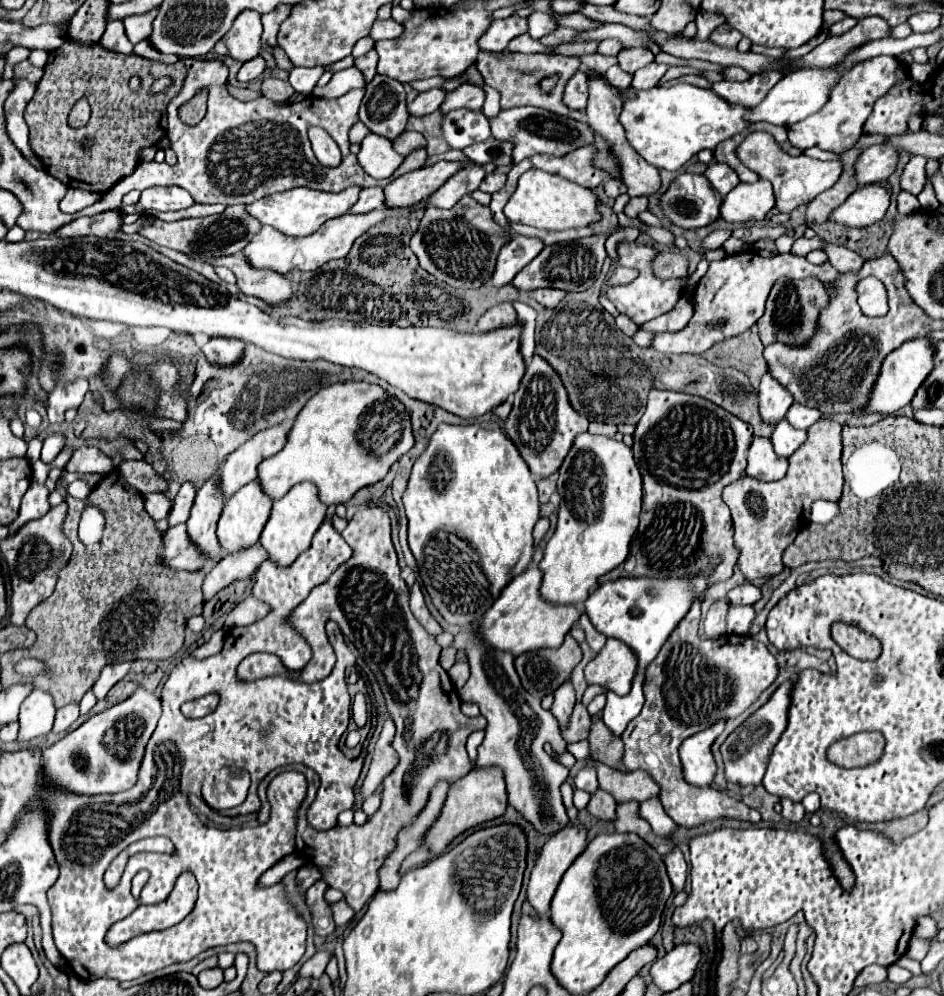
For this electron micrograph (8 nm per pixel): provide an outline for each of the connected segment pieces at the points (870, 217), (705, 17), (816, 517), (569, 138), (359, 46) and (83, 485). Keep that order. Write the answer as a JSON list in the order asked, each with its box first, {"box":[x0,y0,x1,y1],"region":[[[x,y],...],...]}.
[{"box":[831,182,891,226],"region":[[[889,182],[859,186],[847,200],[841,204],[833,214],[831,220],[845,224],[845,226],[871,226],[879,222],[887,208],[891,198],[891,186]]]},{"box":[695,12,723,40],"region":[[[699,12],[695,18],[697,24],[697,38],[699,40],[707,40],[709,32],[713,32],[713,24],[723,24],[723,16],[719,16],[719,12]]]},{"box":[811,500,837,524],"region":[[[817,500],[811,506],[811,522],[825,524],[831,520],[831,516],[837,516],[837,502],[829,500]]]},{"box":[491,106,595,164],"region":[[[519,106],[519,108],[507,108],[501,110],[491,122],[491,134],[499,142],[513,142],[513,164],[535,156],[535,154],[551,154],[551,156],[565,156],[581,146],[587,146],[595,140],[595,134],[585,122],[571,120],[567,116],[557,116],[553,112],[547,112],[543,108],[535,106]]]},{"box":[352,36,375,58],"region":[[[370,36],[363,37],[355,44],[352,51],[352,56],[354,58],[362,56],[373,49],[374,45],[375,41]]]},{"box":[67,480,91,500],"region":[[[75,480],[73,484],[69,484],[67,492],[75,498],[81,498],[81,500],[87,500],[89,494],[91,494],[91,486],[85,482],[85,480]]]}]

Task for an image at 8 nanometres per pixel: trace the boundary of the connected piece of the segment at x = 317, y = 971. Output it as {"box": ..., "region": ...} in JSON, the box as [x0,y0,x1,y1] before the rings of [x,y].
{"box":[299,952,331,978],"region":[[[317,952],[313,958],[309,958],[303,968],[299,970],[299,978],[303,976],[309,976],[309,978],[319,978],[325,974],[325,966],[327,962],[331,960],[331,954],[329,952]]]}

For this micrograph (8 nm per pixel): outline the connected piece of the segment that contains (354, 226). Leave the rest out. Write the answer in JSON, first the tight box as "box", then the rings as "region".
{"box":[243,208,411,276],"region":[[[383,208],[383,210],[359,214],[359,216],[343,214],[339,218],[327,220],[327,224],[323,224],[323,228],[319,228],[319,232],[313,232],[311,236],[303,236],[303,238],[291,238],[291,236],[285,236],[285,234],[273,230],[271,226],[263,226],[251,238],[251,242],[243,248],[243,256],[251,266],[275,270],[281,276],[287,276],[287,272],[291,272],[291,270],[313,272],[313,270],[321,268],[325,262],[329,262],[329,260],[345,258],[347,252],[351,250],[351,244],[355,242],[355,238],[361,236],[367,228],[383,222],[389,216],[407,216],[409,212],[411,212],[411,208]]]}

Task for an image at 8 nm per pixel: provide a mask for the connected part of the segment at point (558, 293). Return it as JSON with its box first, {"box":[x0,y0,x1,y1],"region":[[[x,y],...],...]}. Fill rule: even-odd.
{"box":[531,288,565,308],"region":[[[545,288],[545,290],[535,290],[535,292],[531,292],[531,296],[533,296],[541,306],[545,306],[545,308],[555,308],[555,306],[563,300],[565,292],[563,292],[563,290]]]}

